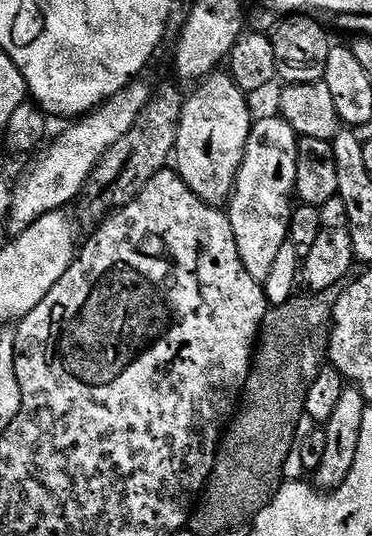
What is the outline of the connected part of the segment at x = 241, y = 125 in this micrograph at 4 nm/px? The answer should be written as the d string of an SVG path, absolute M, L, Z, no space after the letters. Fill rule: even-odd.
M221 72L204 78L182 104L175 150L175 168L183 183L214 207L224 206L233 193L249 131L255 122L245 102L246 94L228 72Z

